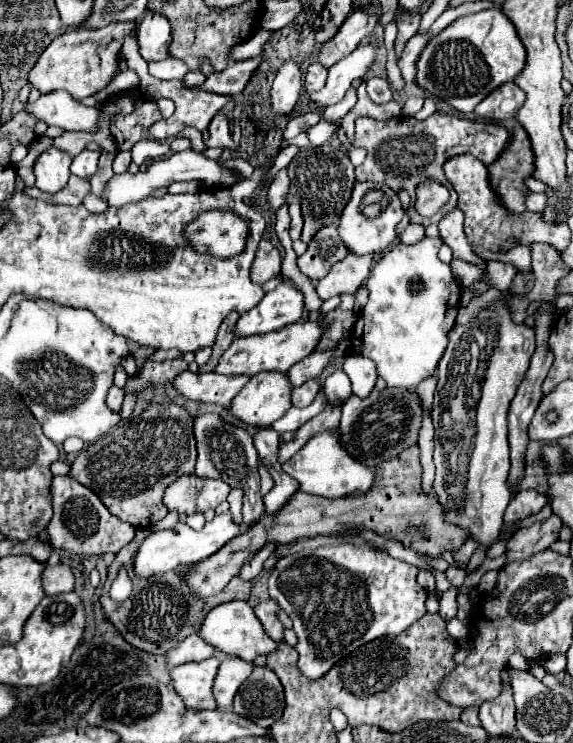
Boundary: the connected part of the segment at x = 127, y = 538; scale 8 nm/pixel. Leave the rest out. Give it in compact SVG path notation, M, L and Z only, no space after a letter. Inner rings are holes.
M53 476L49 486L53 498L53 518L47 524L49 544L55 550L67 550L71 554L117 554L135 538L135 528L119 522L103 502L83 484L75 482L71 476Z

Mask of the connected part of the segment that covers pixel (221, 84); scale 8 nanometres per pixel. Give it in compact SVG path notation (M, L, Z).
M259 56L243 60L243 62L233 62L223 72L209 74L207 80L195 88L215 92L215 94L225 94L225 96L239 94L245 88L245 84L249 82L249 78L251 78L253 70L259 66L259 62L261 62Z

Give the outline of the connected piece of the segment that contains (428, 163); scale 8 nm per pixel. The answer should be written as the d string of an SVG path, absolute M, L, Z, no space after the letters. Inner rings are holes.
M435 112L427 120L415 120L415 118L391 118L391 120L373 120L373 118L357 118L355 122L355 136L351 138L351 146L365 148L367 158L361 166L355 168L355 182L379 182L389 186L391 190L407 190L411 196L411 204L407 208L409 220L421 226L429 226L433 220L421 218L415 212L415 188L423 180L437 180L447 186L443 164L459 154L473 154L483 164L491 164L495 160L495 154L507 146L507 138L511 134L503 126L485 124L485 122L473 122L455 118L445 112Z

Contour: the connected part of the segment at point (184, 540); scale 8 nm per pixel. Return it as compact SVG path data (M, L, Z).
M225 512L221 516L215 516L213 522L207 522L201 532L189 528L185 522L177 522L173 528L161 530L161 532L153 532L141 542L141 546L137 548L135 558L133 558L133 570L135 570L135 574L139 578L151 578L155 574L163 574L163 572L175 570L181 564L199 562L199 560L209 558L211 554L215 554L215 550L219 550L225 542L235 538L235 534L239 534L239 530L241 528L235 522L231 522L231 514L229 512Z

